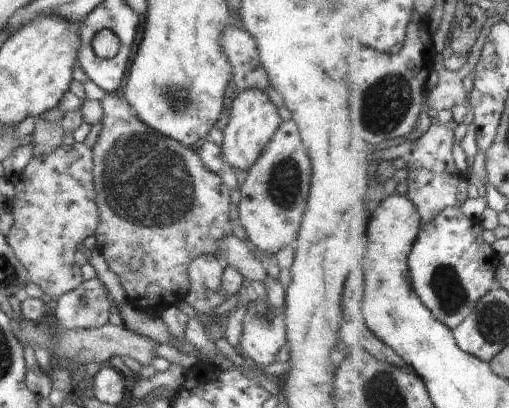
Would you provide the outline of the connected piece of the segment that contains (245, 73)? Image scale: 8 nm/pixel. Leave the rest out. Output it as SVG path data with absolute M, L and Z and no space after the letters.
M226 27L222 49L232 66L231 93L258 88L267 94L277 109L284 106L285 101L270 83L262 66L255 39L244 28Z

